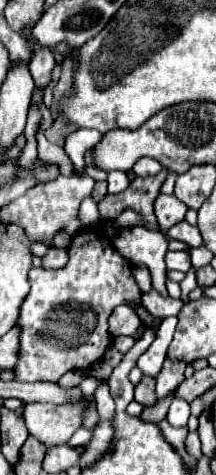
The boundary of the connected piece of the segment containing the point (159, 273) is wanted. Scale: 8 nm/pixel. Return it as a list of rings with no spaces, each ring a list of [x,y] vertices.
[[[131,228],[131,230],[119,230],[113,238],[113,246],[121,256],[127,260],[133,258],[133,262],[145,264],[151,272],[153,278],[153,288],[167,298],[167,268],[165,268],[165,252],[167,252],[167,242],[161,232],[151,232],[147,228]]]

